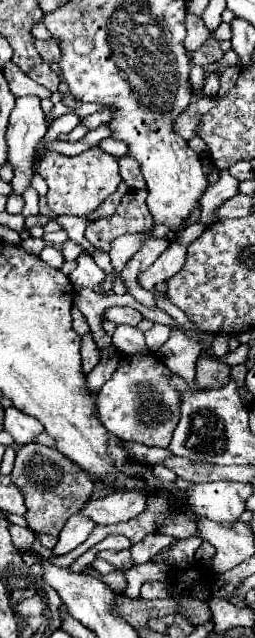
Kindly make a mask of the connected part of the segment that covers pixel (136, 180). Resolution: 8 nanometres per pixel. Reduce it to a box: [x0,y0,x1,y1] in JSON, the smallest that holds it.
[119,156,145,190]

